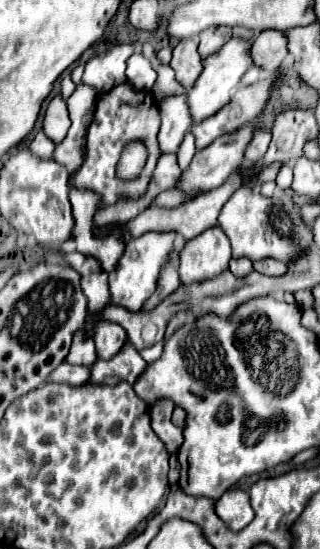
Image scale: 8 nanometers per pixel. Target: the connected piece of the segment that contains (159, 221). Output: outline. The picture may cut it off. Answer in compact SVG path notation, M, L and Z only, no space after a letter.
M243 163L241 167L237 167L237 169L227 177L227 181L225 181L221 187L217 187L217 189L213 189L213 191L207 191L205 195L199 195L197 199L193 199L193 203L185 203L185 205L179 205L179 207L175 207L175 209L161 209L161 207L157 207L157 205L151 205L151 207L147 207L141 215L137 215L137 217L131 219L129 223L125 223L125 227L129 229L131 237L143 235L143 233L147 233L147 231L173 231L173 233L177 233L177 235L179 235L181 239L185 239L185 241L195 239L195 237L201 235L203 231L207 231L207 229L211 229L211 227L217 225L217 217L219 217L221 207L227 203L227 199L229 199L237 189L241 189L241 187L251 187L251 189L253 189L255 185L261 185L261 183L265 183L265 181L273 181L275 175L277 175L277 171L283 167L283 163L271 163L271 165L263 165L257 173L245 175L245 171L251 169L249 165L251 165L251 163Z

